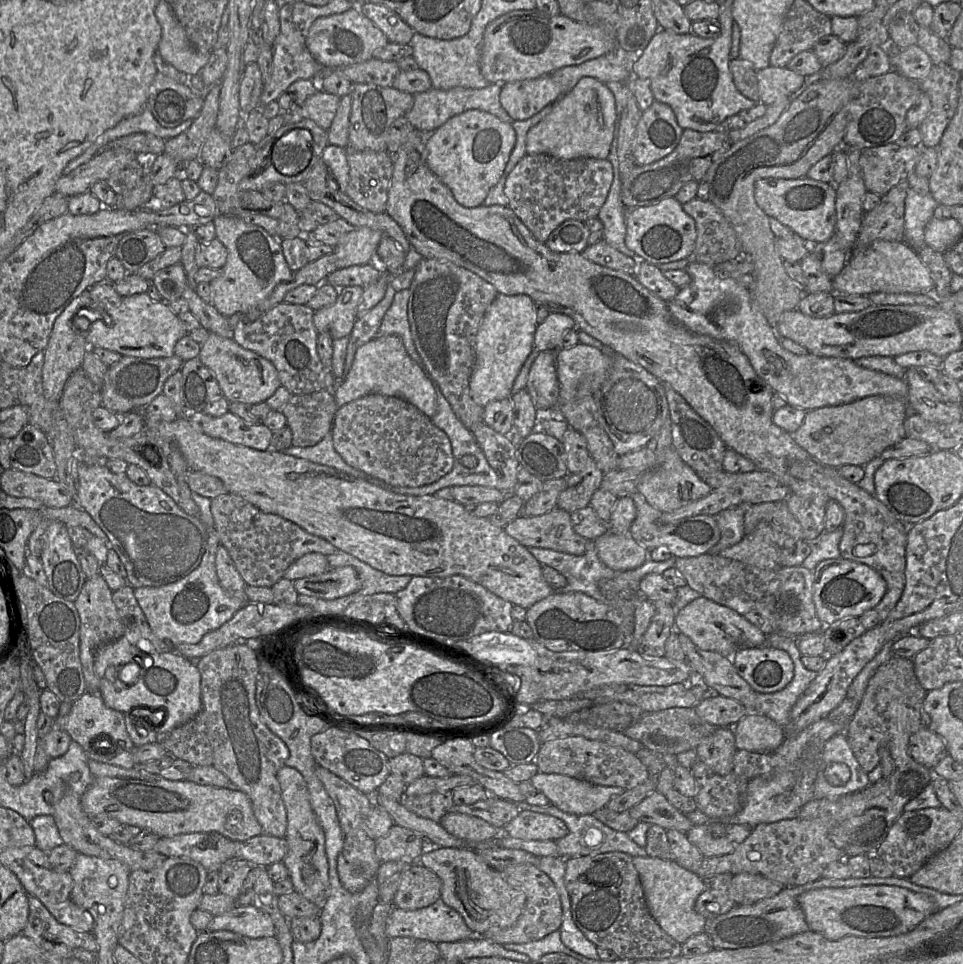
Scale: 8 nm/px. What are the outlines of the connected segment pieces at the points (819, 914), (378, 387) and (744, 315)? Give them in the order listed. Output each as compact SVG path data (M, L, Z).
M887 885L813 889L801 894L797 900L809 931L831 941L848 936L877 938L905 934L937 911L929 896Z
M396 335L377 336L356 350L351 369L337 383L334 397L338 407L370 394L399 397L417 407L427 417L437 412L436 394L431 380L407 354Z
M692 261L685 271L691 278L690 284L679 288L675 298L667 302L672 317L694 333L736 345L747 356L756 375L776 394L781 395L787 404L808 412L823 407L850 404L874 395L907 401L908 385L904 379L863 368L851 359L819 357L811 354L799 356L784 349L781 346L781 338L754 303L750 291L732 278L721 277L714 267Z

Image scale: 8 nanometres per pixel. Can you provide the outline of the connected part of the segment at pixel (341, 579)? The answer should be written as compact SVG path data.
M344 566L294 580L293 586L299 594L332 600L356 592L361 582L353 567Z

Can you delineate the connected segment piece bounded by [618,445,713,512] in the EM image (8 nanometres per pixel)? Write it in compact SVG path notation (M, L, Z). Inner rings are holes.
M672 445L668 449L657 452L653 452L645 446L619 456L618 469L636 469L642 471L642 475L637 485L637 491L645 497L650 506L661 512L672 512L677 510L682 506L707 496L713 491L711 487L707 485L697 475L697 473L681 459L677 452L672 448Z

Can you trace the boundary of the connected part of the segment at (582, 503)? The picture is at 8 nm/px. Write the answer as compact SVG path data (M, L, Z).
M590 458L583 470L565 477L565 488L560 493L556 508L573 513L589 505L594 492L600 488L604 473Z

